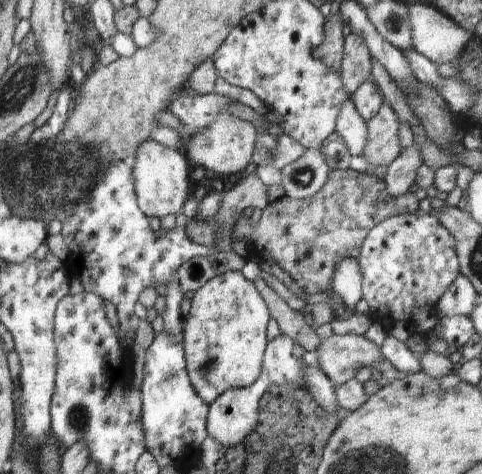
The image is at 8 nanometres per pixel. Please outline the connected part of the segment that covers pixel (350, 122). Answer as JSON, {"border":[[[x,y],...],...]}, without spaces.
{"border":[[[350,97],[340,106],[335,125],[335,133],[345,141],[349,157],[361,155],[362,149],[364,149],[365,143],[367,142],[367,122],[358,113],[357,107]]]}

